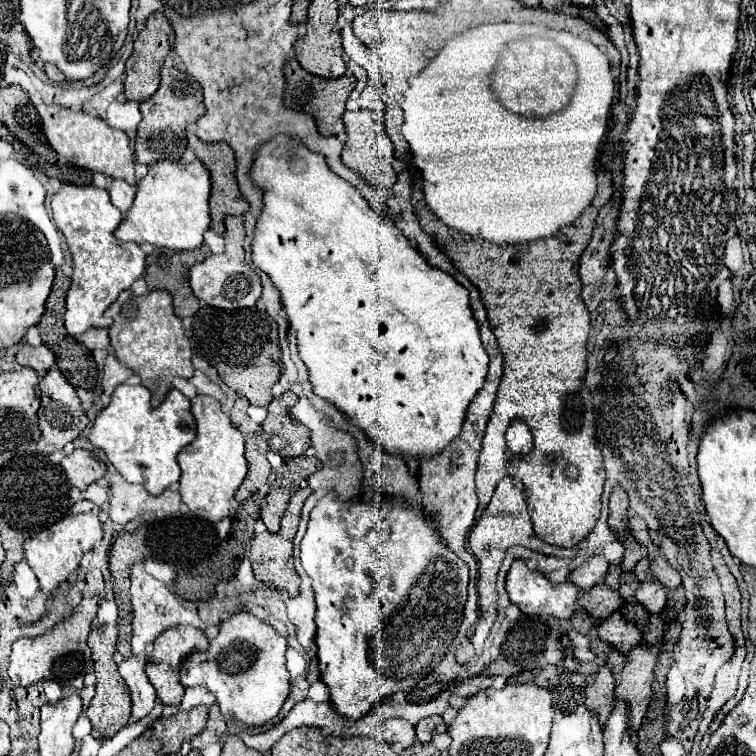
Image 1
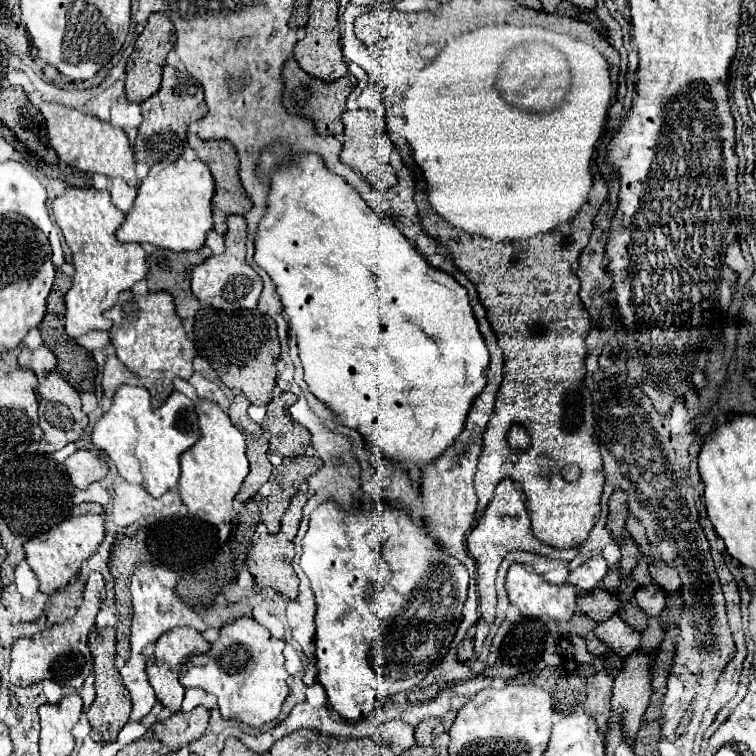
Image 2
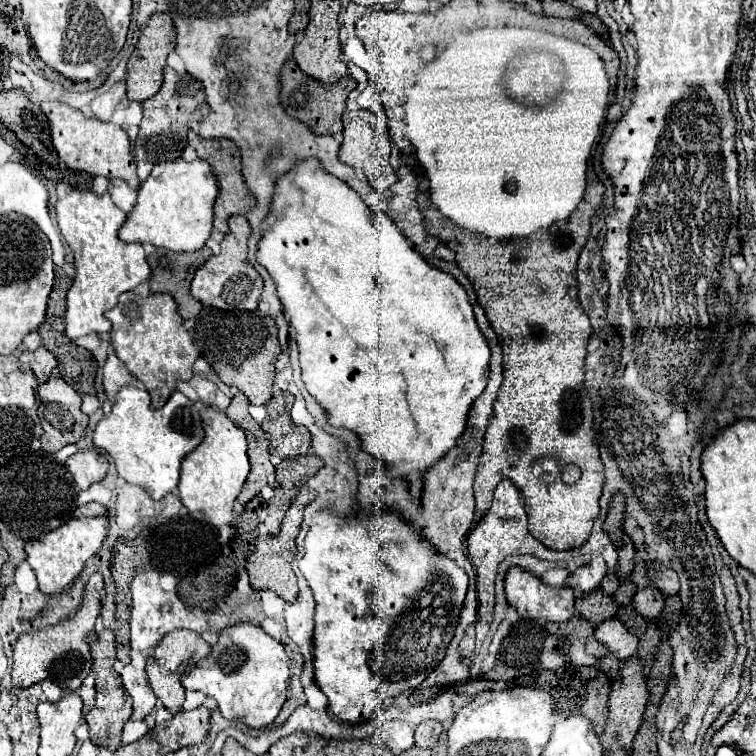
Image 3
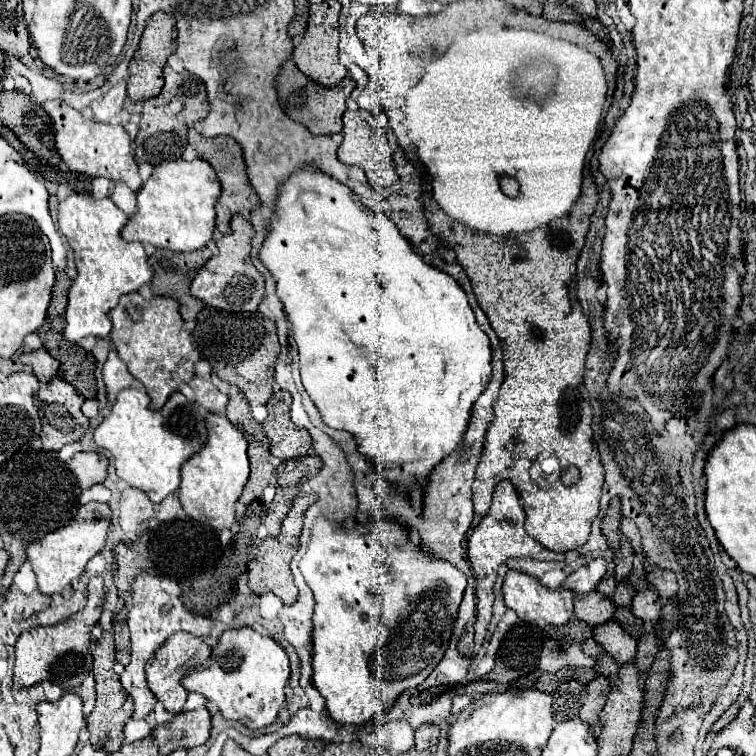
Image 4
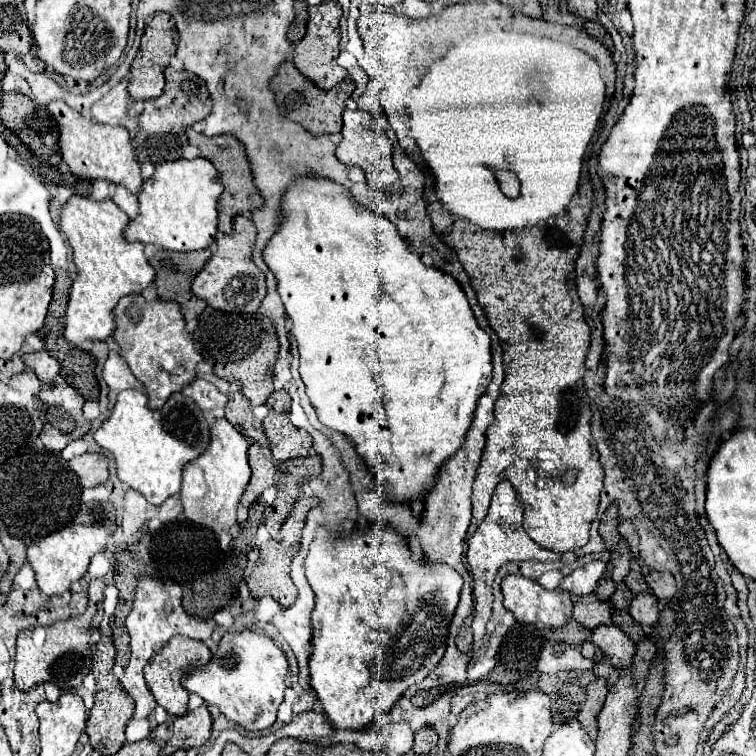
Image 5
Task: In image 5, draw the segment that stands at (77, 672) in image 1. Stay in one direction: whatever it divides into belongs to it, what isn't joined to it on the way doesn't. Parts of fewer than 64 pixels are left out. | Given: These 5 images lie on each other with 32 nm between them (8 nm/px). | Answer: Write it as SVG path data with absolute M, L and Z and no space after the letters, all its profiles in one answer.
M90 580L90 600L88 608L80 618L58 620L50 626L36 626L30 630L22 630L16 640L16 666L14 666L14 682L20 690L30 690L34 684L48 682L56 684L62 692L76 690L84 676L90 672L90 634L98 626L98 616L102 616L102 600L104 600L104 580Z

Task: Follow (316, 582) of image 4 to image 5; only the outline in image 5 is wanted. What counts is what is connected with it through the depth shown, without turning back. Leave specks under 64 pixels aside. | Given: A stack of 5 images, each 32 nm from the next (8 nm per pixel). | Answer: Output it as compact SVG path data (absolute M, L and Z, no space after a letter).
M390 526L384 528L376 528L376 530L366 530L366 536L358 536L358 532L350 532L350 534L342 534L338 538L332 538L324 528L316 530L316 538L310 546L310 552L306 556L306 578L314 590L316 596L316 608L312 612L312 656L310 656L310 686L316 692L316 698L324 710L324 714L328 716L330 724L334 726L334 730L362 730L368 724L372 724L378 716L386 714L392 710L392 706L400 700L400 696L404 694L406 688L410 688L412 684L422 682L430 670L440 662L440 658L444 656L446 650L446 636L448 636L448 626L456 604L460 600L460 588L462 588L462 576L446 566L446 564L434 564L428 566L422 560L414 560L412 552L408 548L408 544L404 542L404 538L394 532Z

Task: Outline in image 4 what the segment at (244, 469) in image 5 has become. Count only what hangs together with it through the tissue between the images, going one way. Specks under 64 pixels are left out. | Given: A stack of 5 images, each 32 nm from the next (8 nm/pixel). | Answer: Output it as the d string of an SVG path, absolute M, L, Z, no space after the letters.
M208 414L206 422L208 422L208 442L196 456L184 462L178 498L192 520L206 524L214 530L222 530L222 528L230 528L236 522L234 504L242 494L240 488L244 488L250 474L248 456L246 456L248 442L244 434L226 416Z

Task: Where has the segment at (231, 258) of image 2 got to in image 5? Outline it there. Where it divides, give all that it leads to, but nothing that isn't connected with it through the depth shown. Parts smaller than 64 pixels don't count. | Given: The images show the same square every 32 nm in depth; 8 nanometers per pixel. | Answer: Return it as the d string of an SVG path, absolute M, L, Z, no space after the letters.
M246 216L234 218L234 232L230 236L220 236L216 240L220 252L212 256L202 272L192 282L192 292L206 300L212 308L236 314L254 314L266 294L266 278L262 270L252 262L252 246L256 240L256 226Z

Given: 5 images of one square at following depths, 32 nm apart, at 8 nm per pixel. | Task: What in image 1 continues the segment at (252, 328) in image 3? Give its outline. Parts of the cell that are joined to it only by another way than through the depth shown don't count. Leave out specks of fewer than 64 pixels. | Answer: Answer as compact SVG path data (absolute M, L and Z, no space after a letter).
M204 306L194 314L192 346L198 356L216 368L222 382L246 396L250 404L270 404L272 386L280 376L280 344L276 330L276 322L266 314L260 316L254 310L226 312Z

